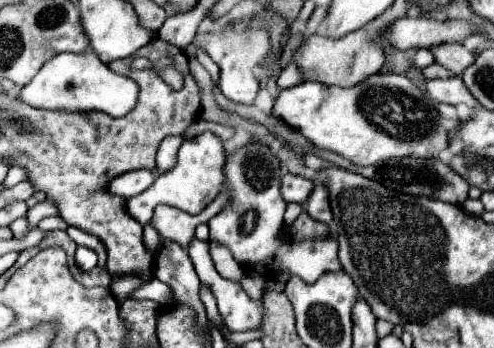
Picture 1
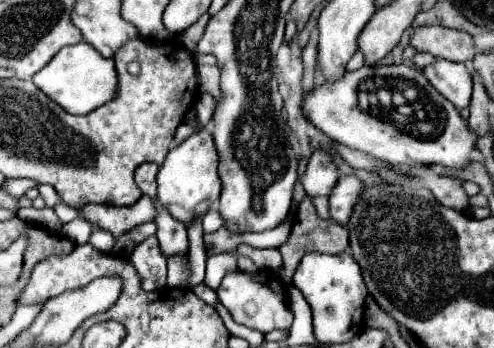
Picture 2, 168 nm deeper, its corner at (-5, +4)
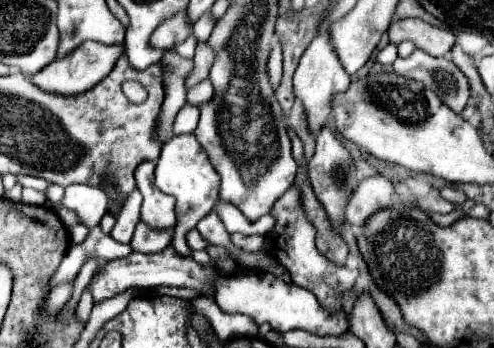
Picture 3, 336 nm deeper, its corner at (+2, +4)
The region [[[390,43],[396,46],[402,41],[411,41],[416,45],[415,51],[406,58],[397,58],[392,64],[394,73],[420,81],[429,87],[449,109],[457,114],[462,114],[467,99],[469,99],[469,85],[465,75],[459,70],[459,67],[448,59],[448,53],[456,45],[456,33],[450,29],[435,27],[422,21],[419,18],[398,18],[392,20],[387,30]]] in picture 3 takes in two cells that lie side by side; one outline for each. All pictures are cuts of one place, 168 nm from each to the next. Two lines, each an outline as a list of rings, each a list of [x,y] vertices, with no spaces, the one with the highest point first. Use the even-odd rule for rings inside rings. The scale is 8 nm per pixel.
[[[419,18],[394,19],[387,33],[390,43],[398,46],[402,41],[411,41],[416,48],[433,57],[448,57],[448,53],[456,45],[455,32],[435,27]]]
[[[415,48],[409,57],[397,58],[392,67],[394,73],[424,83],[449,109],[462,114],[469,99],[469,85],[451,59],[433,57]]]

